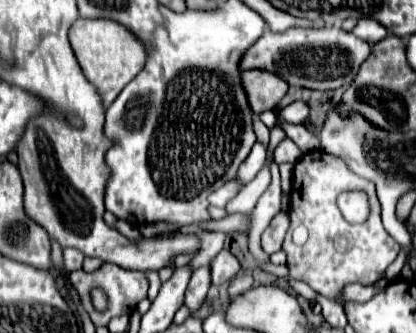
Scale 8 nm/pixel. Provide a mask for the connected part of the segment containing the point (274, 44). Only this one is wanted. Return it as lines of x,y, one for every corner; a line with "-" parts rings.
321,25
317,29
289,29
285,33
265,31
257,43
247,49
245,57
241,57
241,69
263,69
275,73
289,85
331,91
349,85
369,53
369,43
337,27

